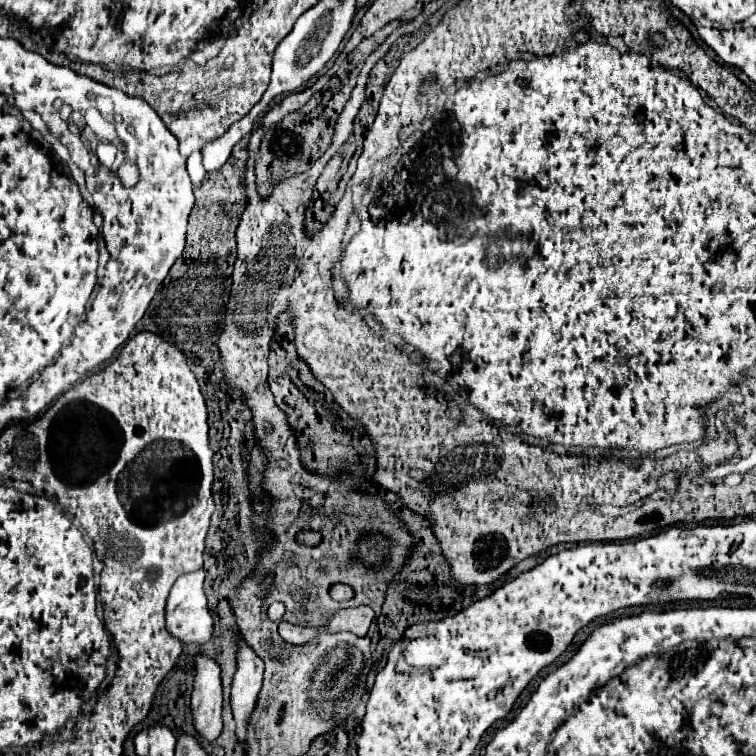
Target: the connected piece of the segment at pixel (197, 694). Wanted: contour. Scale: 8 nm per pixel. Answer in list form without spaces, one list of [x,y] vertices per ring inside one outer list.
[[[207,656],[197,658],[195,688],[191,694],[191,714],[197,734],[209,742],[215,742],[223,730],[221,720],[221,668]]]

